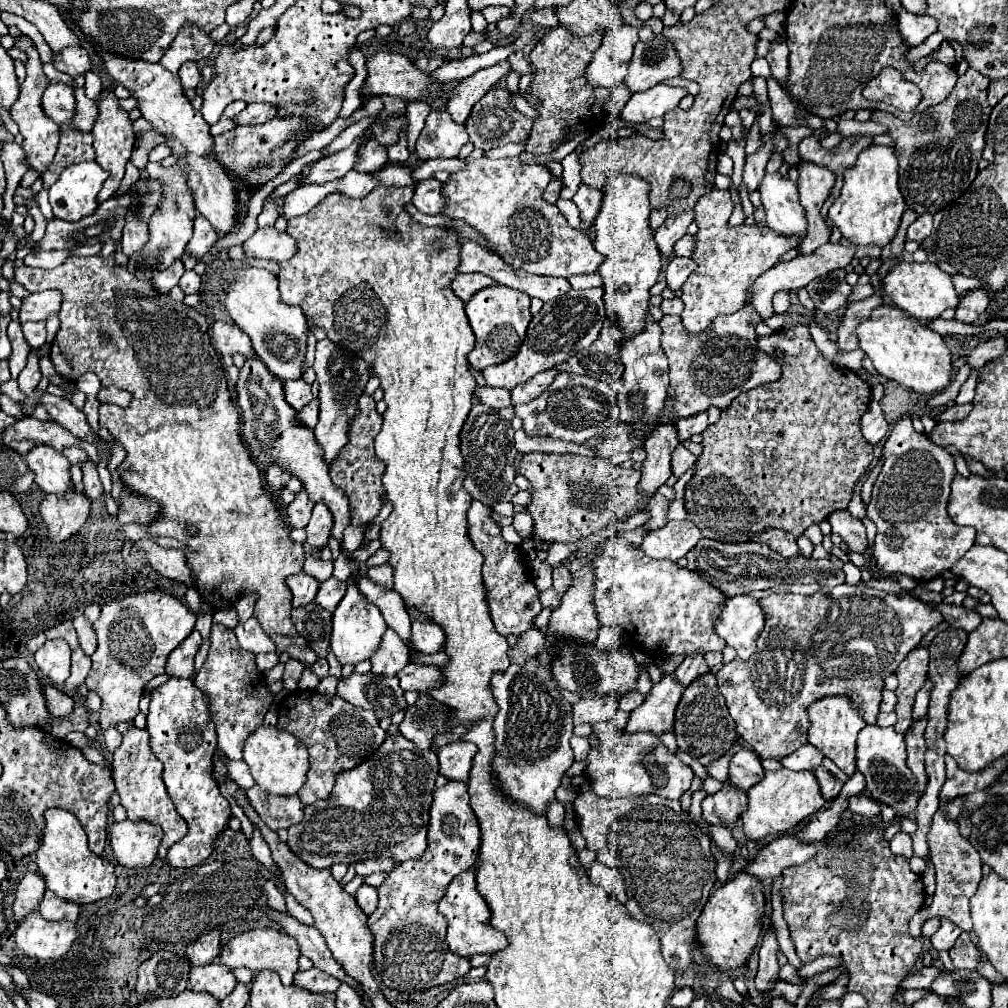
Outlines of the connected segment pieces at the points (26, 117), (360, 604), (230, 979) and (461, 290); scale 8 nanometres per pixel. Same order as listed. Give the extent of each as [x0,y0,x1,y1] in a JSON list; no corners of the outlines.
[[11,36,59,176],[331,586,387,664],[189,964,237,1000],[451,274,495,302]]

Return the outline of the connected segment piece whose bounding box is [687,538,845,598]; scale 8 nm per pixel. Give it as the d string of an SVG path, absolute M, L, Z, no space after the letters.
M701 538L701 542L687 554L687 568L697 572L705 582L721 590L727 598L735 594L749 594L755 590L767 590L779 584L811 584L819 582L821 586L833 588L845 582L843 570L839 570L831 560L807 560L807 558L783 558L773 552L767 544L725 544L709 538Z

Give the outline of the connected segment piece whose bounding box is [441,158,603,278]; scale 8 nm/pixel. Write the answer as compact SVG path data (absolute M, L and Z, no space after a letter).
M479 158L475 162L465 164L463 170L453 172L447 182L443 182L445 194L445 208L443 216L451 220L463 220L471 224L477 232L481 232L489 244L489 248L499 254L507 264L515 270L523 270L537 276L561 276L569 278L575 274L593 274L603 262L603 254L599 254L591 240L583 236L579 230L571 228L565 216L559 212L557 206L543 202L541 194L551 180L549 168L543 164L525 164L519 158Z

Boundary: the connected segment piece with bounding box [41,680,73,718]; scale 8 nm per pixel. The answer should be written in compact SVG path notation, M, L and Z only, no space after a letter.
M41 680L41 690L43 690L45 704L47 704L47 710L51 712L51 716L63 718L63 716L71 714L71 710L73 710L73 698L71 696L63 694L61 690L53 688L51 684L47 684L43 680Z

